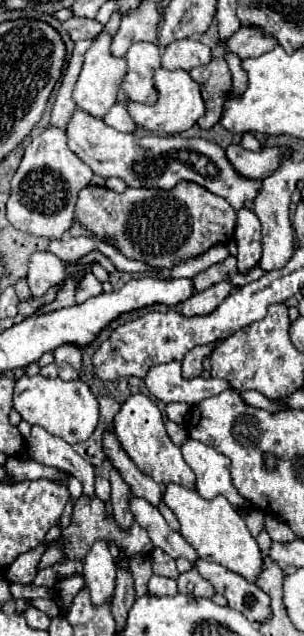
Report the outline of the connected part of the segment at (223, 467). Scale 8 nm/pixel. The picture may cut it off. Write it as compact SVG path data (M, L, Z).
M187 439L183 443L181 453L183 453L185 463L197 475L195 487L203 499L215 499L217 495L223 495L237 509L251 505L249 499L245 499L237 493L237 489L231 481L231 475L229 475L231 461L225 455L221 455L213 447L207 447L193 439Z

